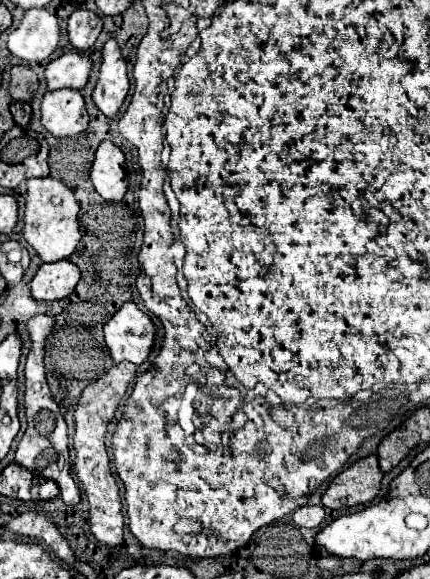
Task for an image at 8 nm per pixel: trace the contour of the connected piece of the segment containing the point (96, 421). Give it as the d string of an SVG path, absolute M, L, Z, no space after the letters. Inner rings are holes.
M119 363L111 367L101 379L93 381L85 387L79 405L75 409L75 473L79 481L85 487L87 499L89 499L89 521L91 521L91 533L107 543L107 545L119 545L123 541L123 513L121 513L121 497L119 497L119 485L115 477L111 475L109 467L109 455L105 447L105 433L115 417L117 405L123 399L129 383L135 379L137 365L133 363Z

